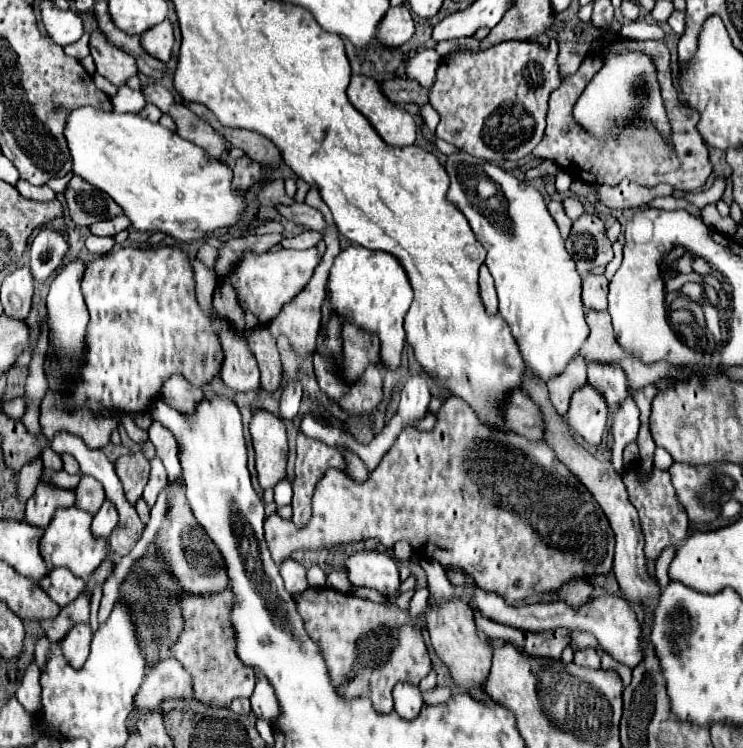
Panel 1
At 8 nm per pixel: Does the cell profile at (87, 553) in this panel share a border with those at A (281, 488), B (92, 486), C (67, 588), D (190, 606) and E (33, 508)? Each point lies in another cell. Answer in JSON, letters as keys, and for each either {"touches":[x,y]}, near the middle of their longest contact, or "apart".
{"A":"apart","B":{"touches":[84,510]},"C":{"touches":[71,572]},"D":"apart","E":{"touches":[55,512]}}

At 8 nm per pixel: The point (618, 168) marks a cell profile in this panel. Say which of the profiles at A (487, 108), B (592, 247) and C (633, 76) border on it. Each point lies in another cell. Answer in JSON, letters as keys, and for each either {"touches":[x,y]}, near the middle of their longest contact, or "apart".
{"A":{"touches":[546,116]},"B":"apart","C":{"touches":[638,116]}}

